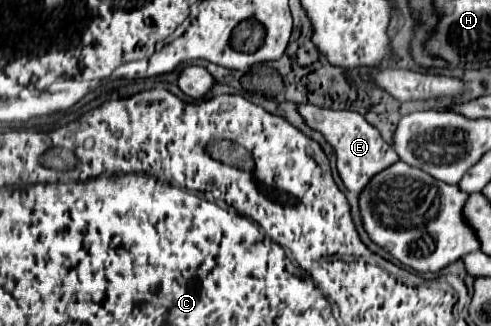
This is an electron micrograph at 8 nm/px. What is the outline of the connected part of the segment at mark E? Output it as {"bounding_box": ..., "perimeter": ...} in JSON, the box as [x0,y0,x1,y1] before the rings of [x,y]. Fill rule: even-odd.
{"bounding_box":[298,104,398,194],"perimeter":[[[298,104],[298,112],[304,118],[306,126],[320,132],[326,138],[326,142],[334,148],[338,174],[350,192],[360,194],[360,188],[364,188],[364,184],[368,184],[370,176],[388,168],[388,164],[398,162],[394,148],[388,142],[384,142],[382,136],[376,132],[376,128],[372,124],[368,124],[364,120],[364,116],[360,116],[358,112],[326,110],[326,108],[318,108],[312,104]]]}

